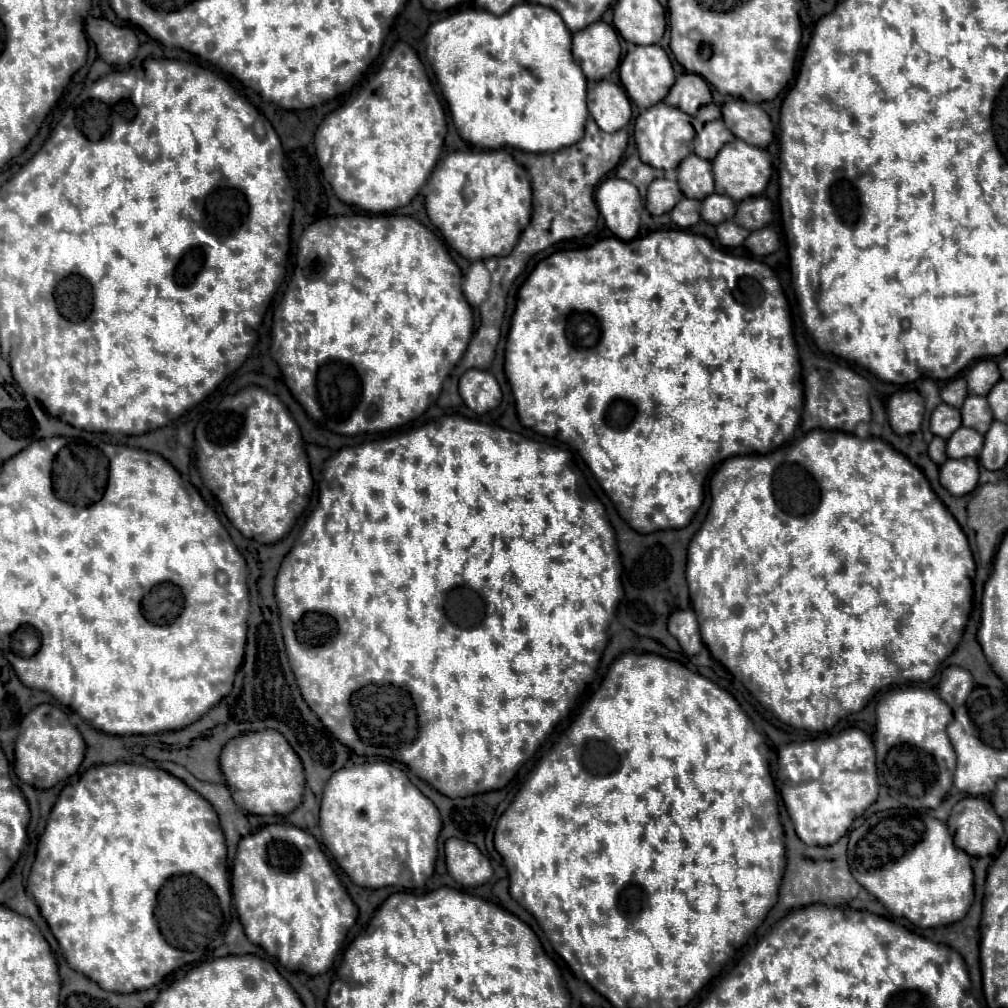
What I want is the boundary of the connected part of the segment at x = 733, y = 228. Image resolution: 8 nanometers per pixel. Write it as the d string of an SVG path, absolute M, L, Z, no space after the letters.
M725 221L723 225L717 225L717 239L723 247L739 247L747 235L749 231L733 221Z

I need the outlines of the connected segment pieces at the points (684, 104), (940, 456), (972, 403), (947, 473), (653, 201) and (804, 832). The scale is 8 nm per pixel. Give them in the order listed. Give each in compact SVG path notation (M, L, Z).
M683 73L677 77L675 85L665 97L665 103L685 111L687 115L695 115L699 107L711 103L711 91L709 85L703 81L703 77L693 73Z
M935 437L935 439L929 443L929 457L931 457L937 465L941 465L941 463L947 459L947 455L945 455L945 439Z
M969 395L961 407L961 417L963 417L963 425L975 429L977 433L985 435L991 421L993 421L993 413L987 405L985 397L979 395Z
M965 457L965 459L947 459L941 465L941 485L951 495L967 495L977 487L979 469L977 459Z
M665 177L655 179L647 189L645 207L651 215L663 215L663 213L669 213L681 197L683 197L683 193L679 191L677 181L671 181Z
M851 727L843 731L837 737L825 737L825 739L809 739L801 743L789 743L781 747L779 751L779 771L777 771L779 791L783 797L783 803L787 807L787 813L795 825L797 837L805 845L833 845L837 843L855 817L863 815L863 811L877 799L879 785L875 789L877 771L875 771L875 749L869 735L857 727Z

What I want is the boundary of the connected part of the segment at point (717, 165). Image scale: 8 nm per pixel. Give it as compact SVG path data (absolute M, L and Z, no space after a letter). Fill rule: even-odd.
M735 139L735 141L727 143L713 159L713 173L715 173L715 191L717 193L729 195L733 201L743 201L747 197L761 195L765 191L769 177L771 177L771 159L765 149Z

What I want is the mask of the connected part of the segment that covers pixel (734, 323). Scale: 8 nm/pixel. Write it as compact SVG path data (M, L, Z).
M681 229L653 231L645 237L637 237L635 241L607 237L593 247L557 251L543 259L517 293L515 313L505 347L505 375L515 395L519 421L539 435L559 439L567 445L571 445L573 439L575 449L603 491L615 503L621 517L643 535L661 529L685 527L703 501L703 483L709 469L733 455L769 453L771 449L777 449L781 443L793 437L803 409L799 353L791 333L787 301L775 273L761 261L719 251L709 239L685 233Z

